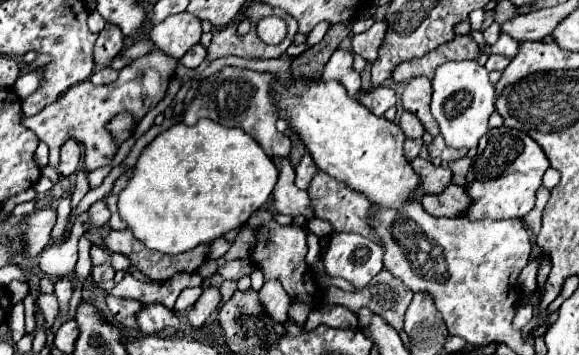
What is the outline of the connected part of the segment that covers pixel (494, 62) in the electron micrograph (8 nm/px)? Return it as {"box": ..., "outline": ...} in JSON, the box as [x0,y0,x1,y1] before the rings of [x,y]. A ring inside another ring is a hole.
{"box":[486,55,510,71],"outline":[[[490,55],[488,57],[488,63],[486,63],[486,69],[488,71],[504,71],[510,63],[510,57],[504,57],[504,55]]]}

